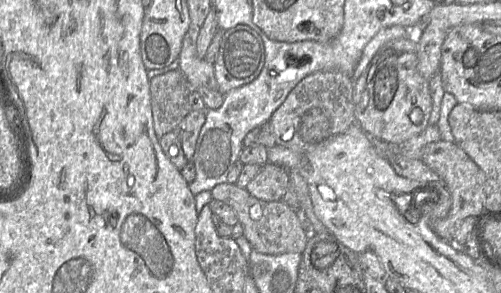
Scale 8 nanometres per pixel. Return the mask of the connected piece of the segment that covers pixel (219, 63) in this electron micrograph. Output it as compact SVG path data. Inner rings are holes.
M246 25L223 31L214 73L222 94L249 84L261 73L265 50L261 36Z

